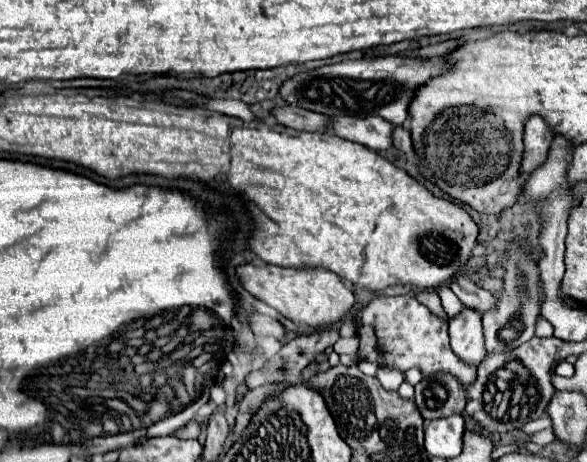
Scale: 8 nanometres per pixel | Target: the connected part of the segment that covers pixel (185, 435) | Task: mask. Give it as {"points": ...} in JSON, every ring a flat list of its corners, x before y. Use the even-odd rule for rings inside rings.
{"points":[[190,422,190,424,186,424,184,428,176,430,172,436,178,436,178,438,182,438,182,440,188,440,188,438,198,438,198,436,200,436,200,426,198,426,196,422]]}

